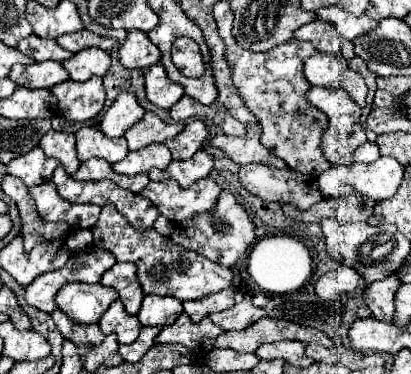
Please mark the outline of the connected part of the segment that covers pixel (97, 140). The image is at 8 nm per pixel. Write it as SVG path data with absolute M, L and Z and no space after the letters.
M81 128L77 134L77 158L81 162L89 160L89 158L103 158L109 164L121 160L127 156L127 140L121 138L107 138L105 134L101 134L101 130L95 128Z

